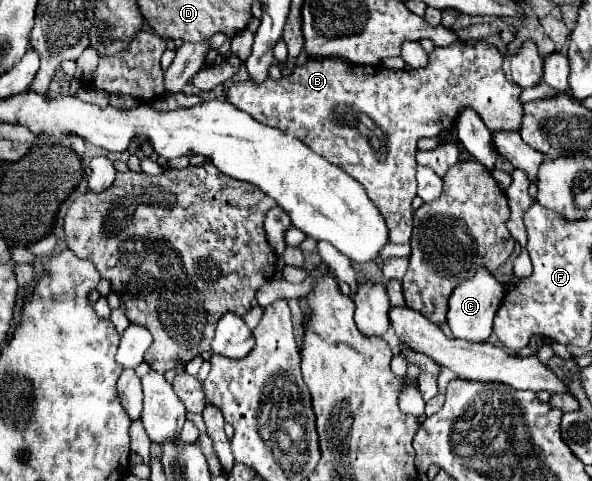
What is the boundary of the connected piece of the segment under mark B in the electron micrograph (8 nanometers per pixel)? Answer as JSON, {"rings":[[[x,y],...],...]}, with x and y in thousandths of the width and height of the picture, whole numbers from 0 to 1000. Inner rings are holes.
{"rings":[[[767,85],[764,94],[757,98],[733,98],[733,106],[726,110],[726,131],[723,139],[716,143],[682,143],[682,148],[662,148],[662,143],[652,143],[652,139],[601,139],[595,131],[581,131],[578,123],[520,123],[514,135],[503,135],[497,143],[497,152],[490,160],[476,160],[476,164],[449,164],[446,173],[429,173],[429,168],[412,168],[412,173],[399,173],[389,181],[389,189],[382,193],[382,210],[395,214],[402,227],[416,231],[419,239],[426,239],[432,252],[446,256],[446,260],[456,260],[456,264],[466,264],[480,277],[493,277],[500,289],[507,289],[514,301],[520,301],[530,318],[544,322],[547,331],[554,331],[557,339],[564,339],[568,347],[588,356],[591,368],[598,368],[605,380],[615,385],[622,410],[628,414],[628,422],[639,430],[639,439],[645,443],[649,459],[652,459],[652,472],[655,472],[655,501],[659,505],[693,505],[693,493],[696,493],[696,414],[703,410],[704,378],[703,378],[703,316],[706,289],[713,285],[733,285],[733,281],[743,281],[750,268],[757,268],[767,247],[774,243],[777,227],[780,222],[797,222],[801,231],[811,235],[814,252],[821,256],[821,264],[838,277],[838,272],[875,272],[878,268],[878,256],[882,256],[882,214],[878,214],[878,181],[865,168],[858,168],[848,152],[848,114],[845,106],[834,98],[834,94],[824,94],[818,85],[801,85],[801,89],[787,89],[787,85]]]}

